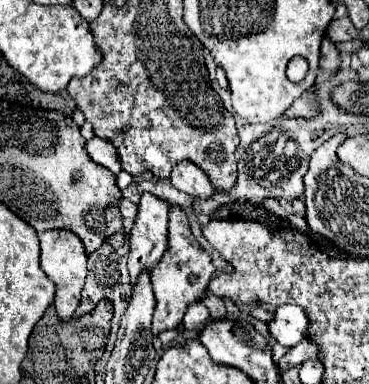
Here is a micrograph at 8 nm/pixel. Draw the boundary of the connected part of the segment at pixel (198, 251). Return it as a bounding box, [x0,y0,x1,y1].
[151,207,215,337]

